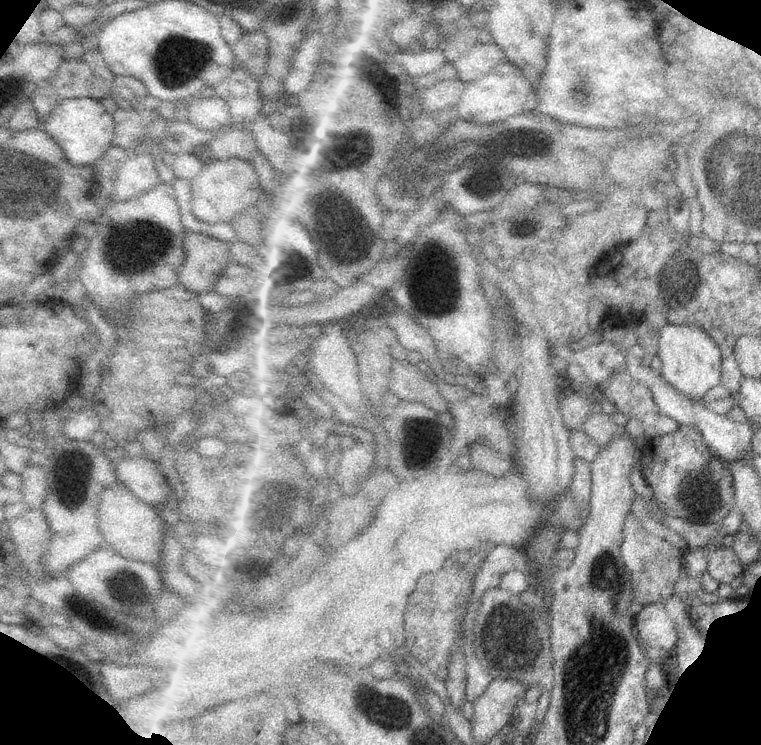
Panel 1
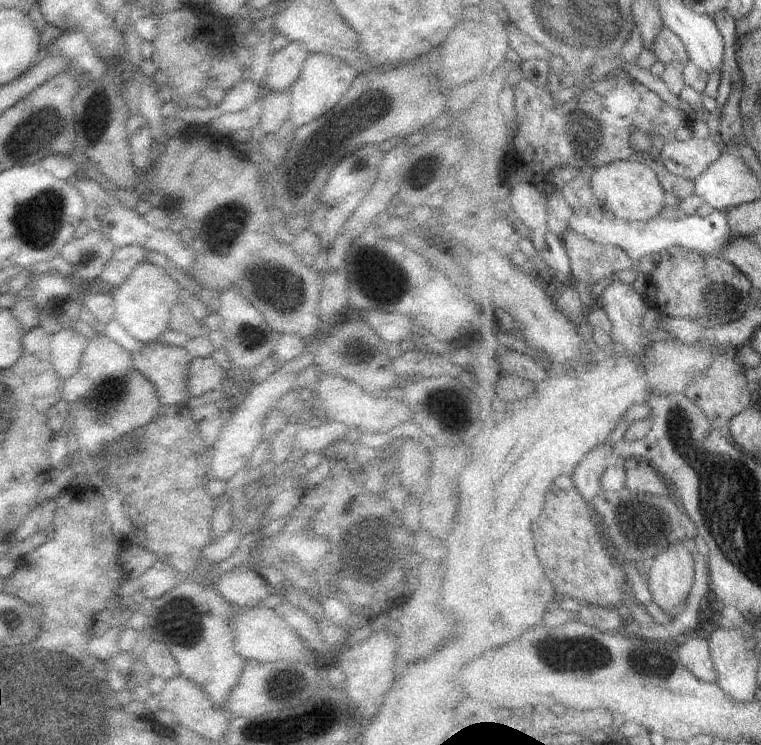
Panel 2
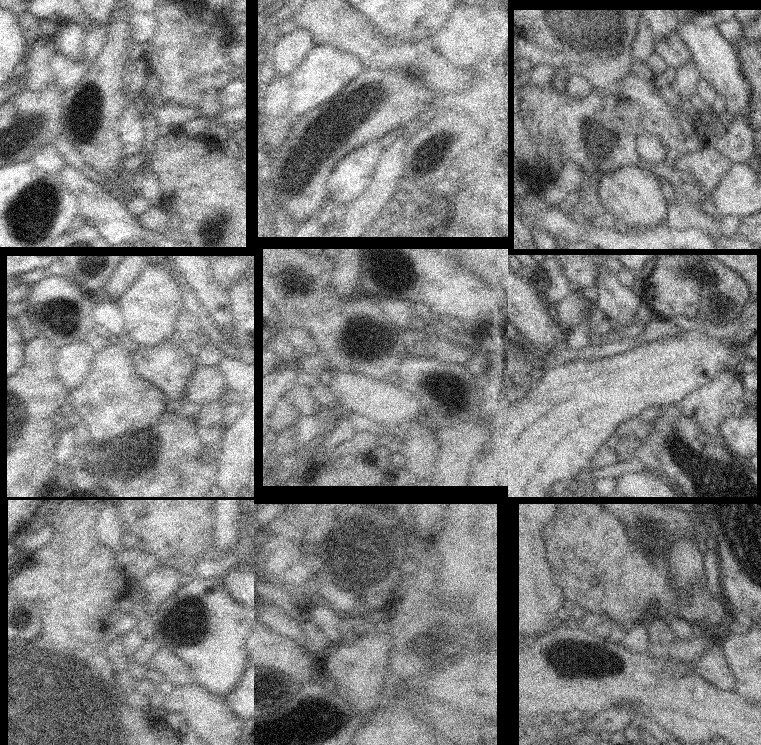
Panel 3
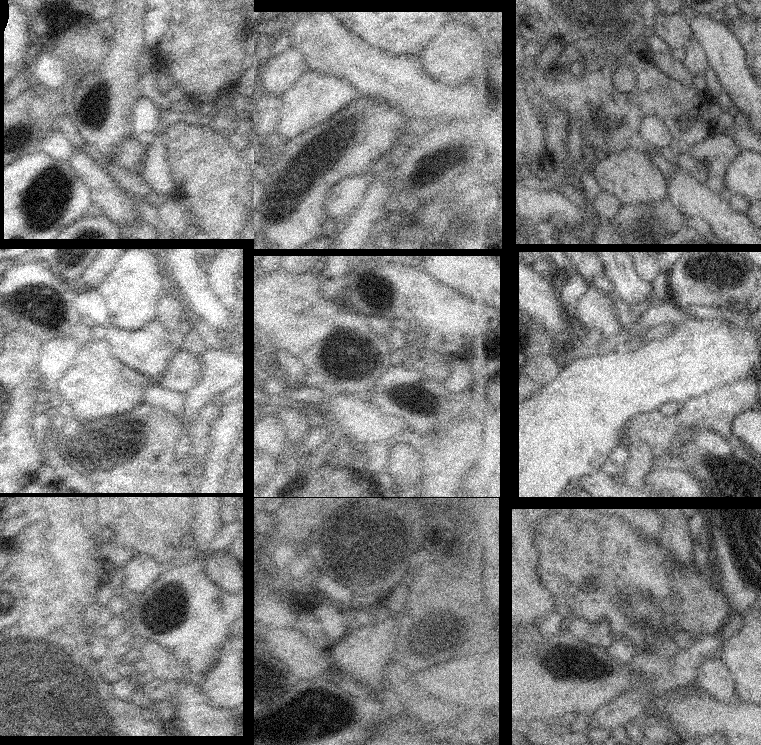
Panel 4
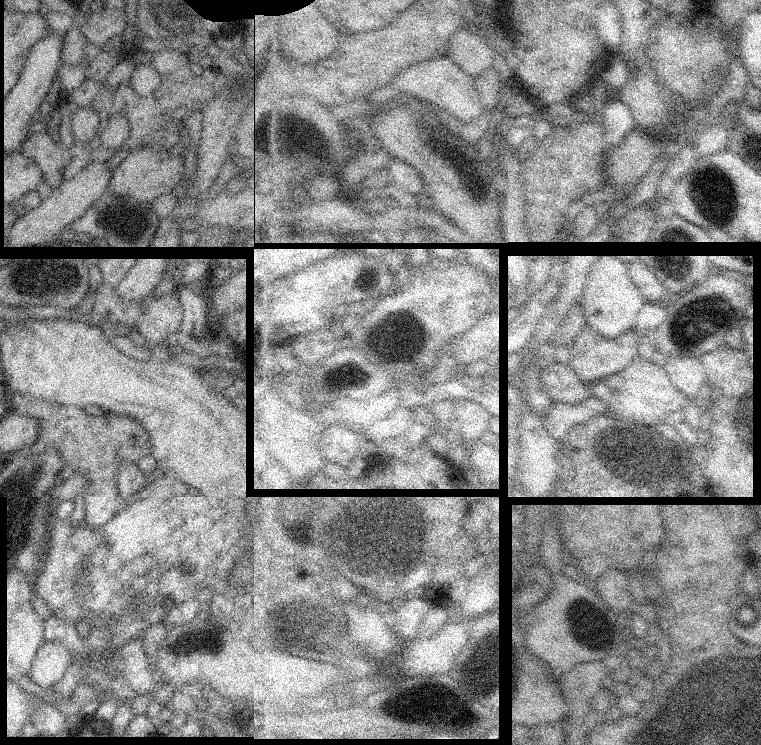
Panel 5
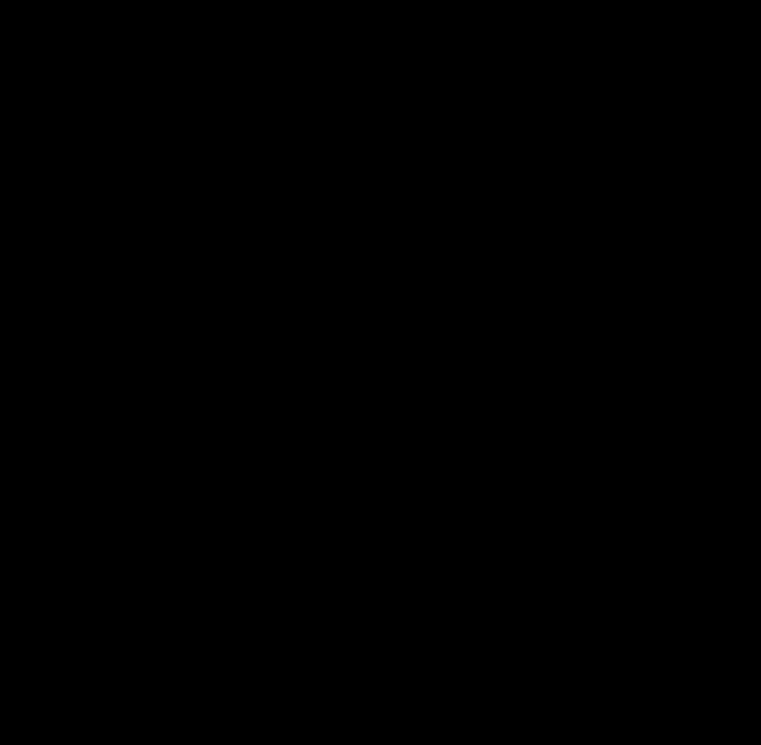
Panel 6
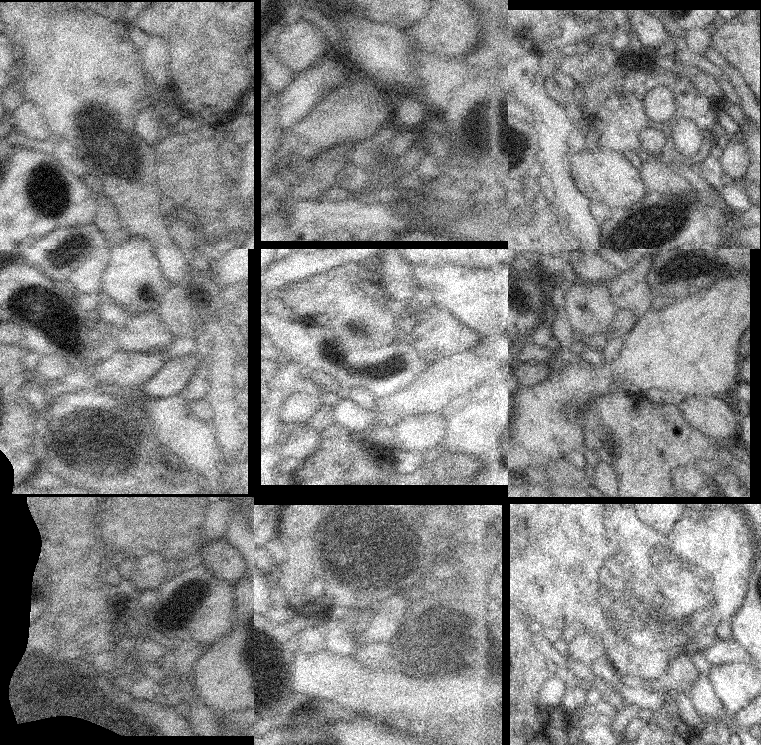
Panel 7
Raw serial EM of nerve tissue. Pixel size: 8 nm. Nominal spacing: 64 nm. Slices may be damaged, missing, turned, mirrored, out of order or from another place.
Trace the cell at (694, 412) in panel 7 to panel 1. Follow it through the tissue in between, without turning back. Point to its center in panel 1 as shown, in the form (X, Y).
(656, 629)

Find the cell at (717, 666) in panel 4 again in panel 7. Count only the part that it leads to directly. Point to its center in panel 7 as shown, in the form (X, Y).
(737, 685)

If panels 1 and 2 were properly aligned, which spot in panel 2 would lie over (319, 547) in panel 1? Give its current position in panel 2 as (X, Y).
(431, 558)

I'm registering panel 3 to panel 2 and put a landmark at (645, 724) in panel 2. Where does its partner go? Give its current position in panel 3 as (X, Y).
(657, 731)

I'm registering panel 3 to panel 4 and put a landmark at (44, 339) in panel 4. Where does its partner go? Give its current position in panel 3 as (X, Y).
(61, 352)

